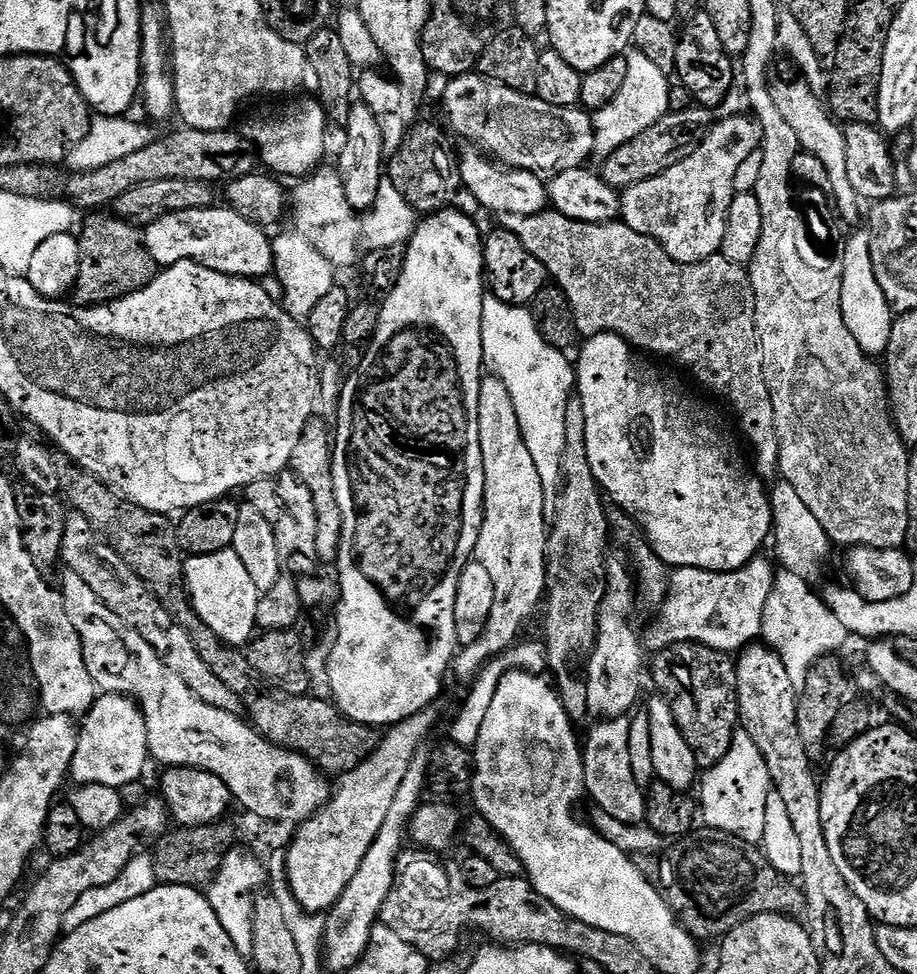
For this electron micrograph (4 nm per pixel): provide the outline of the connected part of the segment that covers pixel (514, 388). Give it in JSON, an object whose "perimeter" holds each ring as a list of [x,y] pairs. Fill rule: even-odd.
{"perimeter":[[[491,294],[484,297],[482,342],[485,361],[510,390],[530,458],[534,458],[534,466],[538,466],[545,489],[555,489],[564,467],[566,410],[576,386],[573,361],[568,361],[561,349],[544,341],[535,315],[527,307],[507,304]]]}

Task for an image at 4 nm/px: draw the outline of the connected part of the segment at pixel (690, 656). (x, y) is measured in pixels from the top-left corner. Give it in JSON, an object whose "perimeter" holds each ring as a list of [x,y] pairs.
{"perimeter":[[[673,644],[670,648],[657,651],[655,655],[656,661],[653,664],[651,661],[650,664],[650,676],[656,679],[657,686],[668,695],[668,700],[672,703],[671,715],[686,742],[694,750],[697,765],[704,770],[713,768],[726,758],[742,724],[736,660],[729,653],[719,652],[701,644]]]}

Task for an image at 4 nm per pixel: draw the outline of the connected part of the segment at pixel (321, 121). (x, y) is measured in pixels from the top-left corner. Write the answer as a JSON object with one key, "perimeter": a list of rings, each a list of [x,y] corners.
{"perimeter":[[[319,99],[300,100],[297,104],[288,104],[269,116],[260,116],[246,129],[246,135],[257,149],[266,156],[271,171],[277,177],[296,176],[304,178],[311,168],[320,164],[324,156],[324,131],[328,128],[328,116],[325,105]]]}

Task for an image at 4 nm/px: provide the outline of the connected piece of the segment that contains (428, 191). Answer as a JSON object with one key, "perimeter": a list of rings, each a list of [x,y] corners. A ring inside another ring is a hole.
{"perimeter":[[[413,127],[409,137],[400,146],[396,161],[391,161],[391,180],[405,196],[410,206],[420,214],[435,214],[447,209],[462,192],[460,165],[457,153],[452,153],[448,140],[436,128]]]}

